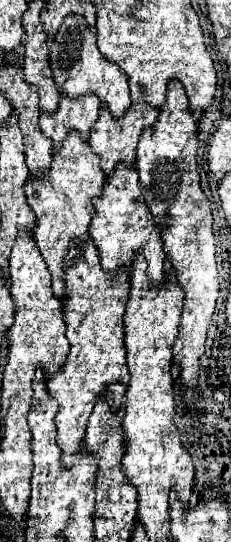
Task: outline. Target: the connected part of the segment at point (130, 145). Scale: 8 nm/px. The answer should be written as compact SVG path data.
M102 103L100 107L100 115L98 115L98 121L92 125L92 131L90 131L90 145L92 149L100 155L100 167L104 171L104 175L112 175L116 163L124 163L128 167L134 165L134 159L136 159L136 145L138 145L138 137L142 133L142 129L146 127L152 127L156 123L156 117L158 117L158 109L156 107L150 107L148 103L132 103L126 111L126 115L122 119L114 119L108 111L108 107Z

